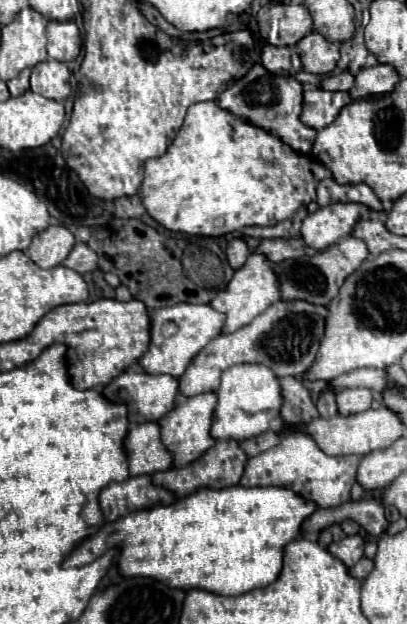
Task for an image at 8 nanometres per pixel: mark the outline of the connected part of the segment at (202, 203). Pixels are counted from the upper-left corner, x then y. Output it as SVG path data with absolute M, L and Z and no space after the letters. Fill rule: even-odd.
M199 102L187 110L175 140L159 160L145 162L141 200L151 218L173 232L193 236L223 236L245 226L275 226L291 218L301 206L317 200L315 188L331 172L313 156L295 152L265 128L253 126L223 110L217 102Z

